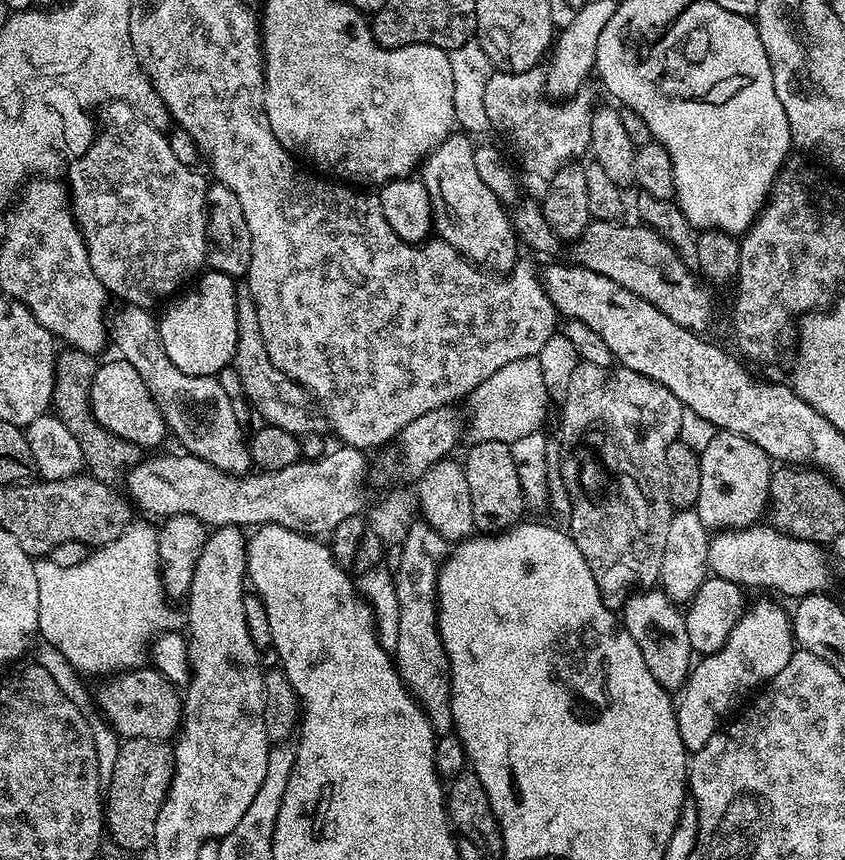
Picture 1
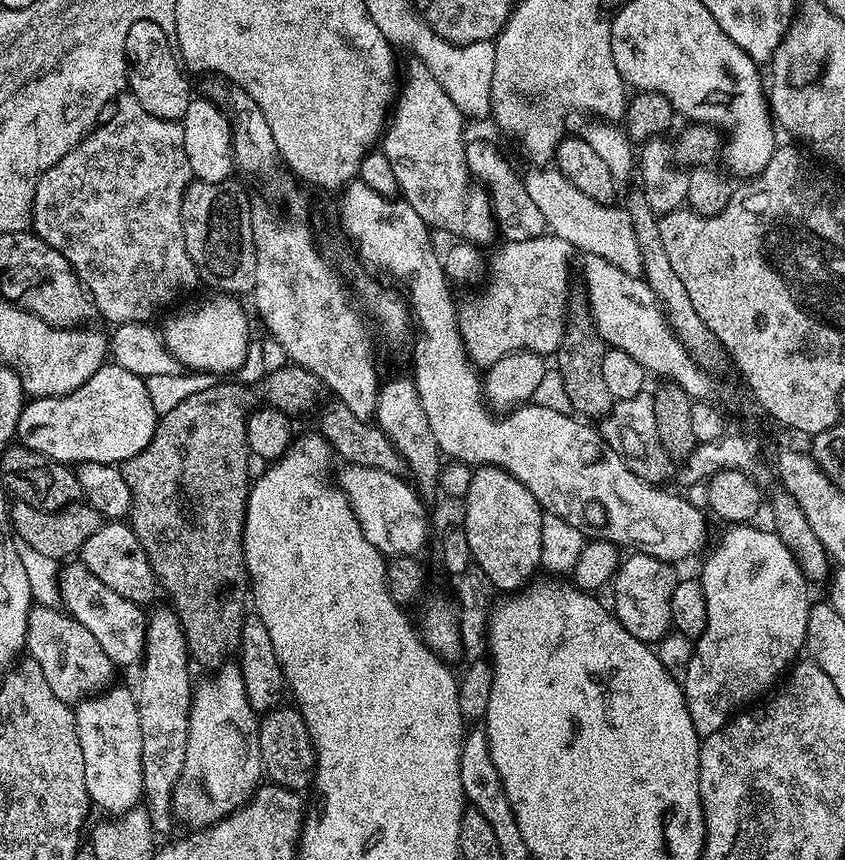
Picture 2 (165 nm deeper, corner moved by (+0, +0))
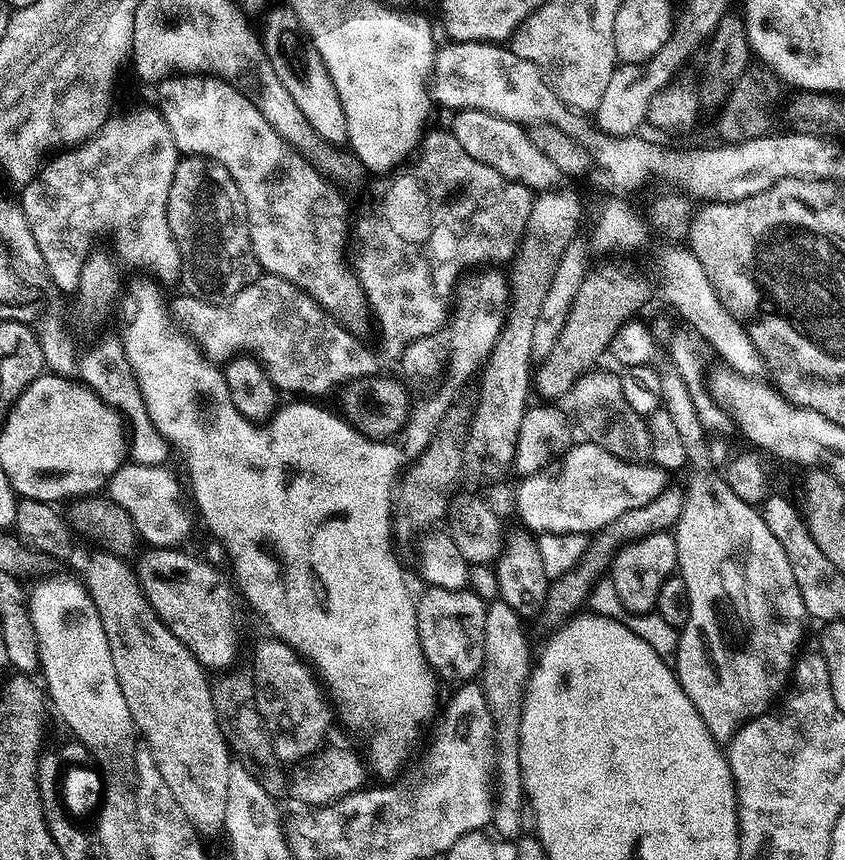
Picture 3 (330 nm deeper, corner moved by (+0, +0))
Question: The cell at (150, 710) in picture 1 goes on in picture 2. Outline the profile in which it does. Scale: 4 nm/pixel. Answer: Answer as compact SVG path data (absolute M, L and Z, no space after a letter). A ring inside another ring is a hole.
M36 604L28 611L26 652L31 660L42 666L42 674L46 674L50 690L54 690L56 697L69 706L79 704L89 694L107 685L109 683L107 680L114 671L112 659L105 654L102 646L98 646L94 634L90 634L90 630L82 626L82 622L78 622L56 606Z

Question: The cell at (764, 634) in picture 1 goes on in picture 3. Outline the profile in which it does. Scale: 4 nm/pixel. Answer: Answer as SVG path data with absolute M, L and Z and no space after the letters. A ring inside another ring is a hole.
M711 455L690 459L686 465L687 472L688 476L686 482L684 482L683 510L676 523L674 535L676 538L678 575L686 582L686 590L690 590L690 618L678 632L680 641L676 644L674 671L676 677L680 679L682 690L686 690L686 694L690 698L690 702L694 702L698 714L702 714L702 722L706 722L706 730L710 730L710 734L717 742L727 742L749 720L753 720L755 716L761 716L763 712L769 711L777 697L785 691L794 671L796 657L801 651L800 643L804 640L804 623L809 623L810 617L806 606L802 602L798 582L794 582L794 570L790 570L790 558L786 558L786 550L782 550L782 542L778 542L778 538L774 538L770 526L766 526L761 509L743 502L743 500L735 496L734 490L726 485L723 473L718 469Z

